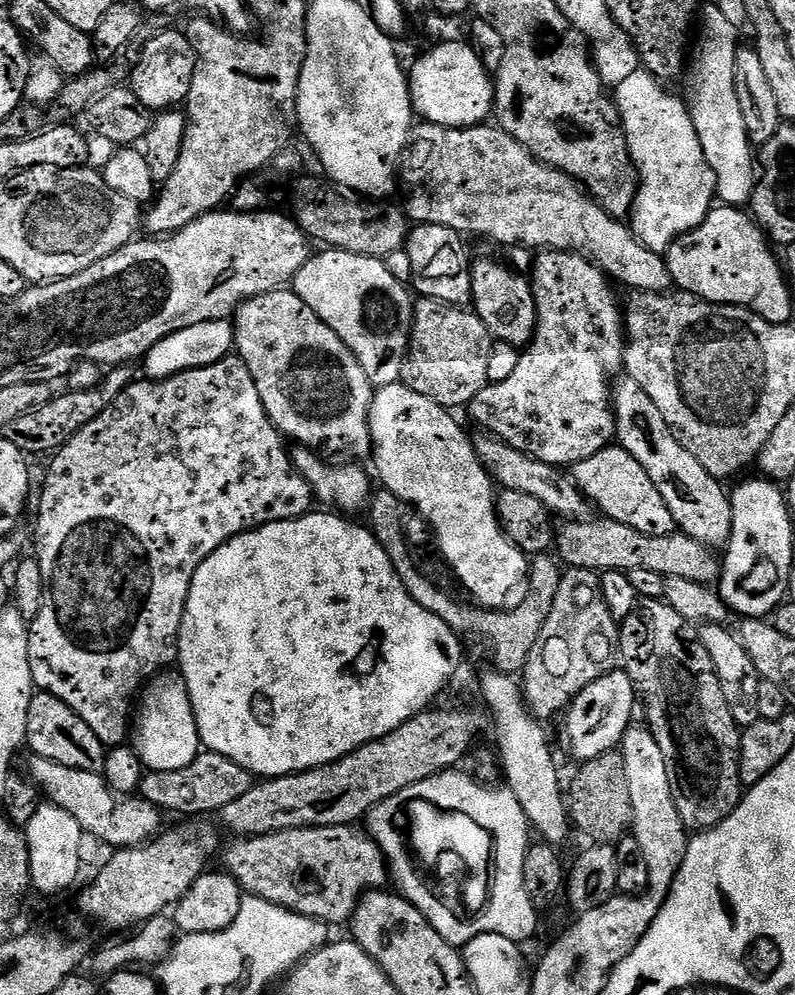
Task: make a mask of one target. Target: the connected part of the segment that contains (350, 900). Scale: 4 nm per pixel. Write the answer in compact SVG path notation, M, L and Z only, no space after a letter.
M343 824L342 826L318 826L317 828L295 828L271 832L265 836L236 838L232 845L225 847L223 867L237 880L240 887L249 896L274 902L283 908L289 908L303 916L309 916L325 925L347 925L352 919L354 910L365 892L380 890L390 880L388 862L382 850L372 841L367 831L359 827Z

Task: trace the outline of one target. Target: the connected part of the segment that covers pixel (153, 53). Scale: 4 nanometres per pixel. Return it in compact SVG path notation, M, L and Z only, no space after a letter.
M165 30L157 32L145 43L140 60L132 69L130 87L144 105L153 110L172 110L183 105L190 94L190 86L196 73L196 51L192 49L183 31Z

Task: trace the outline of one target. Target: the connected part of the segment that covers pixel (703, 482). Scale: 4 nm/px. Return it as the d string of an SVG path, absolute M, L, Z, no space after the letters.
M630 378L617 379L612 407L616 409L615 439L619 447L634 454L642 470L650 474L650 482L658 486L658 494L662 494L666 506L670 506L677 529L708 548L723 549L732 533L732 501L726 488L724 492L725 485L711 476L702 462L698 462L698 458L678 442L670 426L666 426L666 418L662 418L658 406L650 402L650 394L646 394L638 382Z

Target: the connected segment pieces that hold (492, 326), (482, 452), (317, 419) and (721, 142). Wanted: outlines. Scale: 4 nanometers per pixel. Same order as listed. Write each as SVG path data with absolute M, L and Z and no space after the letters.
M479 260L472 266L471 307L476 316L482 318L493 341L510 342L510 346L521 350L532 342L536 333L536 303L532 293L532 281L503 260Z
M480 430L475 434L477 436L471 437L474 450L480 461L484 463L484 468L488 471L489 476L500 488L522 490L524 493L532 495L533 498L538 498L538 502L545 504L560 518L582 520L589 515L590 503L587 497L563 467L535 460L534 457L527 456L522 450L514 450L514 446L502 442L491 432Z
M277 290L244 301L234 313L234 331L235 351L246 362L264 409L281 436L298 440L296 442L302 446L328 444L330 451L341 452L344 458L373 455L370 408L374 386L346 342L342 342L296 292Z
M714 2L701 7L698 12L698 28L700 24L700 41L695 41L696 57L691 57L686 68L688 76L688 96L686 103L688 113L692 115L694 130L698 130L698 142L702 142L702 154L706 154L706 162L710 162L710 170L714 170L717 197L728 206L744 206L752 199L752 192L756 189L758 168L754 163L754 146L748 141L746 118L742 118L742 106L738 106L738 90L736 89L736 43L738 37L734 26L722 15L722 10Z

